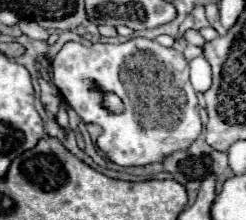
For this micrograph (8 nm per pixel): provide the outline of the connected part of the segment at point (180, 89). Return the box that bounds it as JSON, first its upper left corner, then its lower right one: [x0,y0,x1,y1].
[52,38,202,166]

